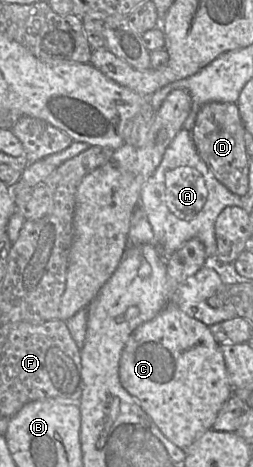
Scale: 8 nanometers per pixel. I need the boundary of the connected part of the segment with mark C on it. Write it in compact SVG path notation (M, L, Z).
M172 300L167 303L164 309L155 318L143 323L132 332L121 353L119 379L122 387L139 403L143 411L152 419L163 435L173 444L185 451L199 436L212 429L220 410L233 394L233 388L229 382L220 344L214 339L210 328L201 321L196 320L181 311Z

